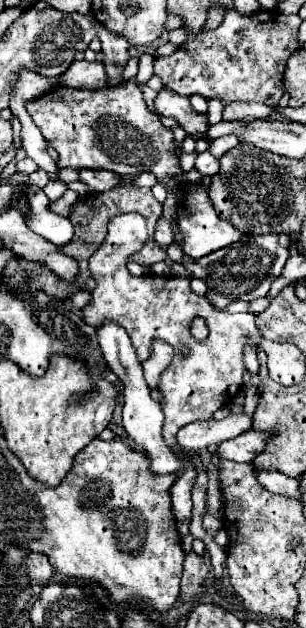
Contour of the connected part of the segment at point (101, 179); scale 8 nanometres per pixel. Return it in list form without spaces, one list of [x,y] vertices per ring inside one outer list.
[[[82,169],[80,173],[80,181],[92,191],[92,193],[100,193],[106,189],[112,189],[114,185],[118,185],[120,177],[112,171],[94,171],[94,169]]]

